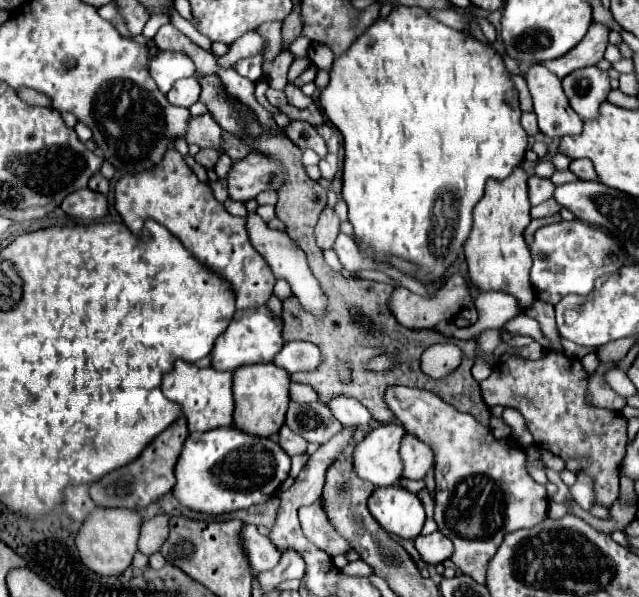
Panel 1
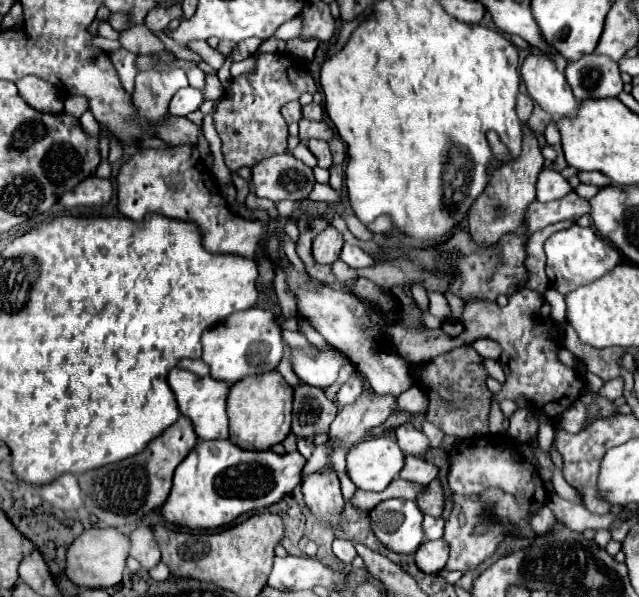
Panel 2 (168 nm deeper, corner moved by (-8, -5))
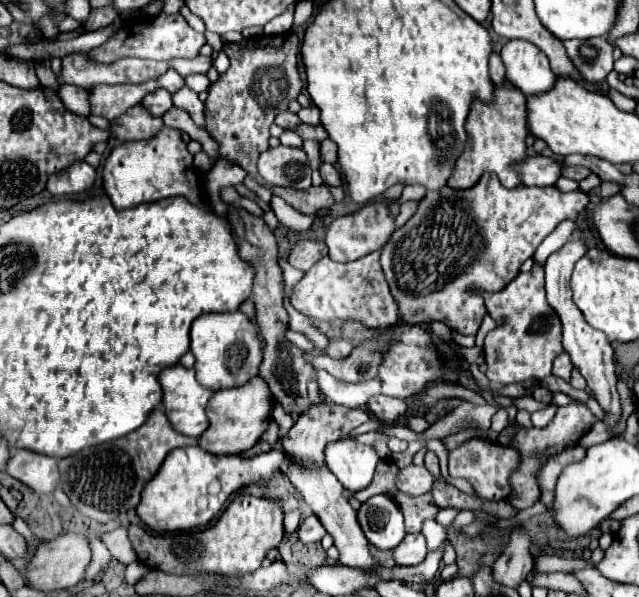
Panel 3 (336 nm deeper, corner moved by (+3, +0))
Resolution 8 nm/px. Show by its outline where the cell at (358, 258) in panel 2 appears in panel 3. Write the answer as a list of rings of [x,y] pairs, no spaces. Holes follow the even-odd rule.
[[[369,204],[365,208],[361,208],[359,212],[351,214],[351,216],[341,216],[335,218],[327,230],[325,236],[325,244],[329,248],[329,256],[335,262],[353,262],[357,258],[363,258],[367,254],[371,254],[373,250],[383,248],[383,244],[387,242],[389,234],[393,232],[395,220],[389,216],[389,208],[387,204]]]

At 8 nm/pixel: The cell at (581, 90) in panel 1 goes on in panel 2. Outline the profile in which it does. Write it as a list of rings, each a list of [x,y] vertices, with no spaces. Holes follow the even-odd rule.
[[[586,53],[578,61],[570,61],[566,79],[578,101],[618,97],[622,91],[618,63],[598,53]]]

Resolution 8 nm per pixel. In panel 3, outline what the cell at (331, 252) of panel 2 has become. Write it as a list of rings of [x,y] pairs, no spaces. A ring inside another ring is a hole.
[[[299,240],[289,254],[289,262],[299,270],[309,270],[323,256],[327,256],[327,244],[323,240]]]

